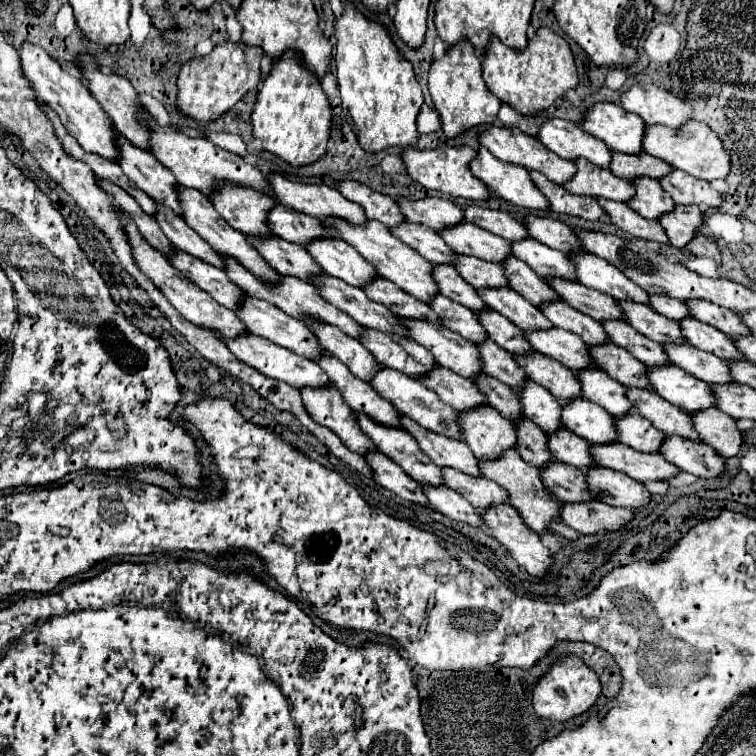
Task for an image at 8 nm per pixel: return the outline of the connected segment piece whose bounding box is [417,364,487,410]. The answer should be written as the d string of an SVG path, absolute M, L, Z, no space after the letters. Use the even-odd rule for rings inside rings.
M435 364L435 370L431 370L431 374L423 374L423 378L417 380L423 382L423 386L429 390L435 390L435 394L439 394L439 398L455 410L465 410L487 402L469 378L463 378L439 364Z

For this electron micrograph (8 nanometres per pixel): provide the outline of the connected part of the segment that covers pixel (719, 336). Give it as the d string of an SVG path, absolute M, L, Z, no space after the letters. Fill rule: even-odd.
M693 316L683 318L683 322L679 322L679 324L681 324L681 330L683 330L683 338L687 338L687 342L691 346L705 350L705 352L711 352L725 362L743 358L743 354L733 346L731 338L725 336L721 330L717 330L709 324L703 324L703 322L695 320Z

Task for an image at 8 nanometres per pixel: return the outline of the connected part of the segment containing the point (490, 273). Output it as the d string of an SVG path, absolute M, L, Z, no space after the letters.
M455 254L459 262L455 262L455 270L473 286L473 288L501 288L507 286L507 278L503 268L493 262L485 262L479 258L471 258L465 254Z

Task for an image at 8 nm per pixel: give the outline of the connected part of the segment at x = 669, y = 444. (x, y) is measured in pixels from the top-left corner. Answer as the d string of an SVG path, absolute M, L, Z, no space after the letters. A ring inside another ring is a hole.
M667 436L659 448L659 454L681 470L701 478L715 478L723 472L725 466L723 458L711 446L679 436Z

